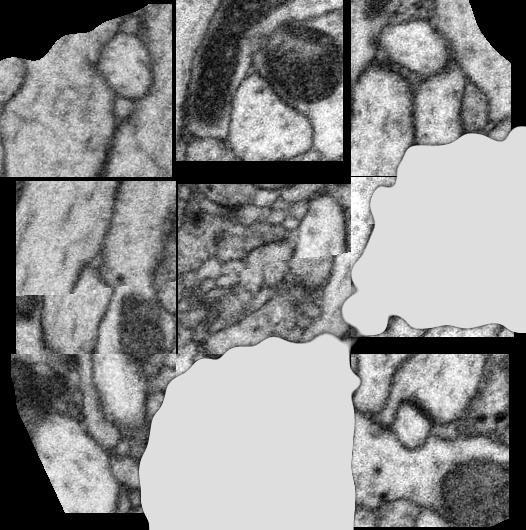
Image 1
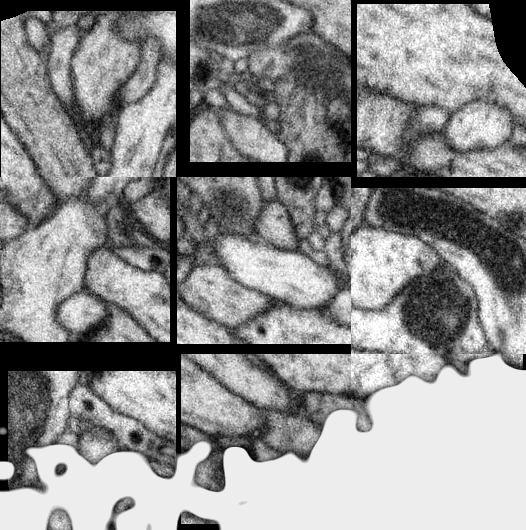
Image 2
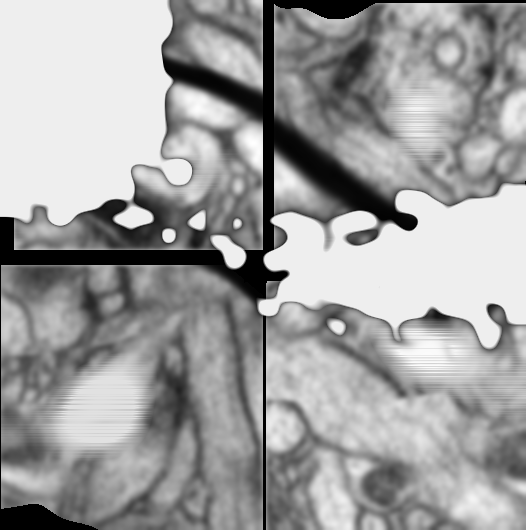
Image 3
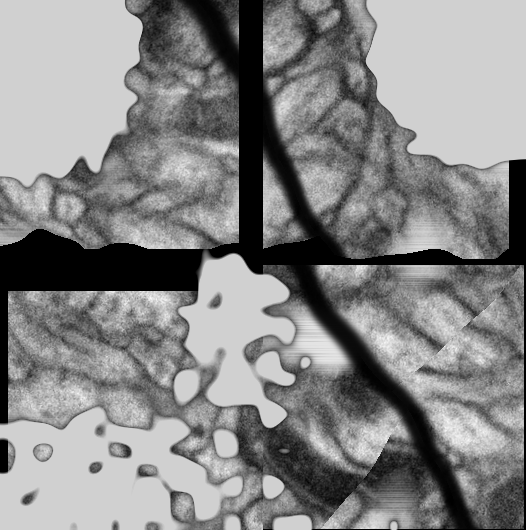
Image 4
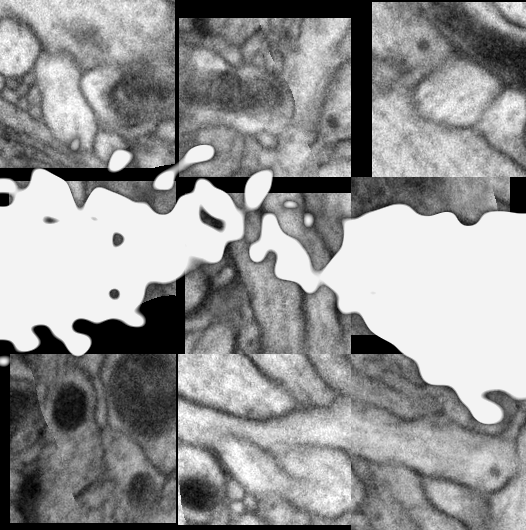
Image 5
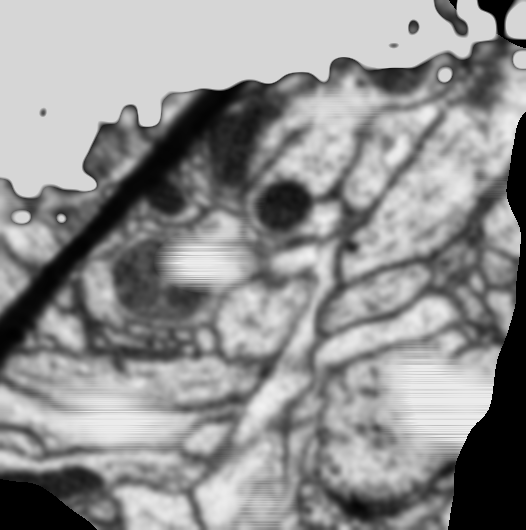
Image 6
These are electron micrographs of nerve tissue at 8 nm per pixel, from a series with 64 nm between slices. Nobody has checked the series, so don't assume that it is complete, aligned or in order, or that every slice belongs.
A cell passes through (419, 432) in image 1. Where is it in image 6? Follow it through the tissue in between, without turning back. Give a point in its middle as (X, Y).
(208, 437)

